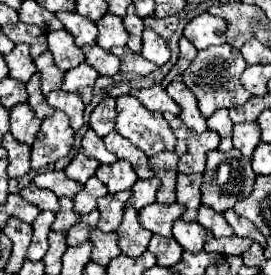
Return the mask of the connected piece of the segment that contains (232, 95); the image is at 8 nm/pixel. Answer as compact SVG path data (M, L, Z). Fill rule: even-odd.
M230 45L220 47L208 47L204 51L198 51L192 65L182 75L184 85L196 95L202 115L208 119L218 109L232 109L236 105L244 105L252 95L242 87L240 75L246 69L246 61L238 49L232 49Z

